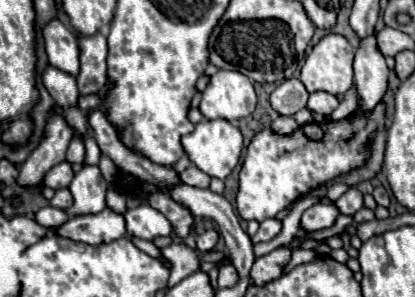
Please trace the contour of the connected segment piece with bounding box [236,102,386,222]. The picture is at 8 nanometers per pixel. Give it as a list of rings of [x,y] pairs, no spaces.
[[[380,102],[370,114],[356,110],[344,120],[304,124],[292,134],[276,134],[272,128],[262,128],[260,132],[256,132],[246,148],[244,164],[238,174],[238,216],[242,220],[258,222],[274,218],[280,210],[288,208],[306,192],[312,192],[314,188],[334,180],[340,174],[360,168],[370,158],[370,144],[374,132],[384,126],[384,118],[386,106],[384,102]]]

